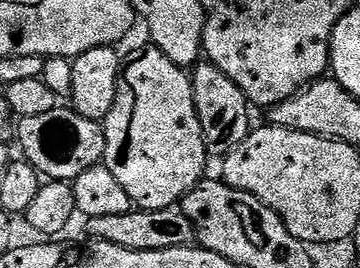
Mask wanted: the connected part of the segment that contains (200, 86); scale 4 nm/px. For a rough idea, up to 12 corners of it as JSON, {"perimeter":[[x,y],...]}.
{"perimeter":[[216,64],[190,73],[207,155],[253,131],[252,105]]}

